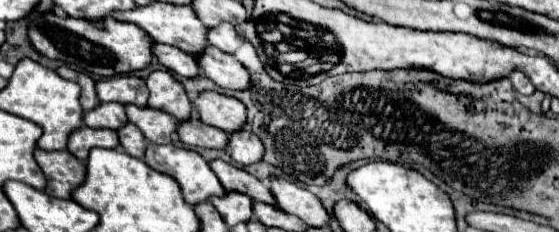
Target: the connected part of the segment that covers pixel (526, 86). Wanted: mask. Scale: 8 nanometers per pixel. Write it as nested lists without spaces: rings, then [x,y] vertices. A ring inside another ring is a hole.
[[[512,72],[510,74],[510,80],[512,80],[512,84],[514,84],[514,88],[520,92],[520,94],[526,94],[526,96],[530,96],[530,94],[534,94],[534,86],[532,86],[532,82],[522,74],[522,72]]]

